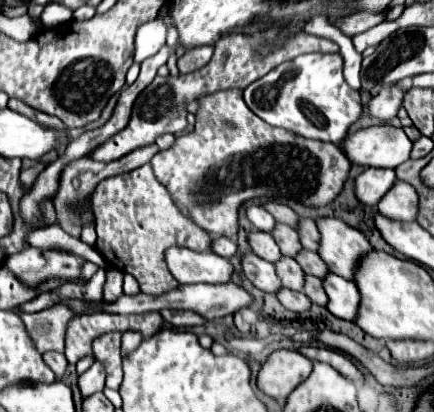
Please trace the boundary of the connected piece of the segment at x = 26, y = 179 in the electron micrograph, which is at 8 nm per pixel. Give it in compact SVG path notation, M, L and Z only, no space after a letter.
M35 164L33 168L29 168L29 170L25 170L25 172L21 172L21 186L25 186L25 188L29 188L33 182L35 182L35 178L37 178L37 174L41 172L45 168L45 164Z

